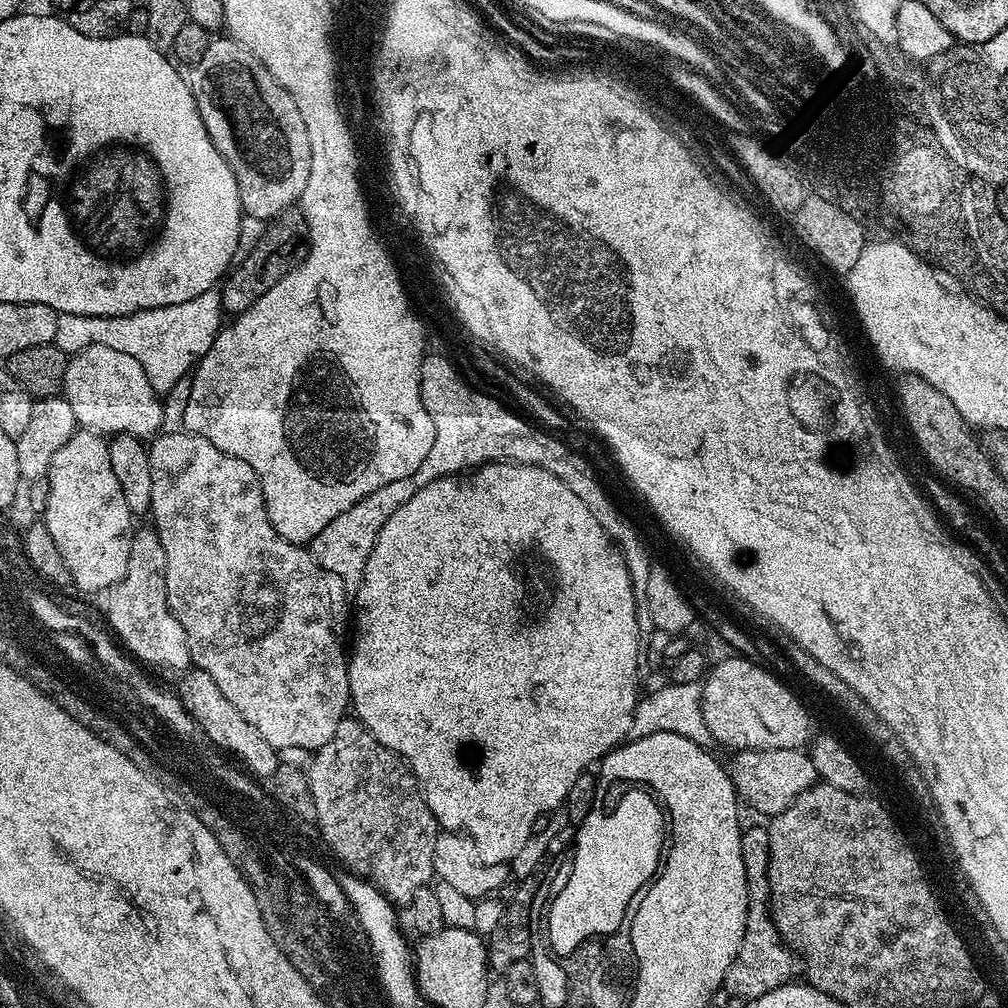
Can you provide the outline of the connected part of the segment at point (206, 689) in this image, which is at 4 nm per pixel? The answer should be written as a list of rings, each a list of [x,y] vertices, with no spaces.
[[[195,666],[189,667],[181,676],[184,677],[181,678],[180,685],[174,688],[175,695],[184,701],[185,708],[192,717],[201,723],[202,731],[220,744],[235,748],[236,752],[240,752],[241,757],[256,768],[257,774],[262,778],[272,776],[280,765],[277,749],[270,746],[270,742],[266,742],[266,738],[262,738],[262,734],[258,734],[258,730],[254,730],[254,726],[250,726],[250,722],[246,722],[246,718],[242,718],[238,710],[234,710],[230,698],[226,698],[226,694],[218,690],[218,682],[214,682],[214,678],[206,674],[206,670]]]

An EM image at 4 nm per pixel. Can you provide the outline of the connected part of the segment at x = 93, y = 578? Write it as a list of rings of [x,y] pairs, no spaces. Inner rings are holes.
[[[77,430],[54,454],[47,474],[50,502],[42,513],[42,522],[54,538],[54,546],[58,546],[65,573],[70,580],[72,576],[80,592],[107,593],[124,577],[130,562],[134,517],[110,467],[108,446],[109,441],[100,433]]]

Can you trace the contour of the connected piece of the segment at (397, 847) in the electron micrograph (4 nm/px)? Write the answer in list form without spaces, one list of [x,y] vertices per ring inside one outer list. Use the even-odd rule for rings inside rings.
[[[345,718],[342,722],[338,722],[338,730],[334,730],[334,738],[330,738],[330,742],[326,742],[326,746],[315,749],[306,771],[308,782],[316,792],[316,809],[318,809],[318,818],[324,823],[326,838],[332,843],[333,849],[336,852],[340,852],[340,857],[348,860],[348,869],[351,873],[360,877],[361,880],[367,880],[368,883],[372,884],[377,891],[386,896],[396,906],[407,906],[414,898],[414,890],[427,888],[433,883],[438,825],[434,814],[430,810],[430,806],[424,801],[424,794],[416,779],[416,775],[413,774],[407,762],[398,753],[391,752],[386,746],[382,746],[382,742],[378,742],[378,738],[374,738],[374,734],[370,734],[368,727],[360,723],[359,720]]]

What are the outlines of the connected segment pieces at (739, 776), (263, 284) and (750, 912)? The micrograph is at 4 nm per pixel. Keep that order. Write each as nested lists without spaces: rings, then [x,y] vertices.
[[[749,748],[737,751],[735,756],[736,761],[730,764],[730,775],[737,797],[743,803],[745,800],[754,811],[761,812],[765,818],[777,816],[782,810],[786,810],[786,806],[790,806],[794,798],[802,794],[802,790],[818,780],[811,755],[799,748]]]
[[[290,207],[285,212],[279,212],[272,220],[265,223],[262,238],[258,238],[254,250],[250,250],[250,254],[239,257],[238,263],[227,273],[226,279],[219,289],[220,302],[225,313],[239,314],[250,310],[250,306],[254,306],[254,302],[258,302],[258,298],[262,298],[262,294],[266,294],[266,290],[270,290],[270,286],[274,286],[274,282],[278,282],[285,276],[290,267],[289,261],[276,259],[287,248],[294,247],[299,240],[301,243],[305,228],[304,216],[295,207]]]
[[[762,823],[752,824],[740,834],[742,842],[742,862],[746,866],[746,886],[748,887],[748,909],[746,910],[746,934],[742,934],[742,946],[738,946],[738,954],[734,962],[730,962],[730,970],[726,970],[723,991],[729,997],[743,1002],[753,1000],[762,994],[770,994],[770,990],[778,990],[778,986],[793,983],[798,972],[798,957],[785,944],[784,939],[772,921],[770,911],[770,882],[768,881],[768,863],[770,862],[770,834]]]

